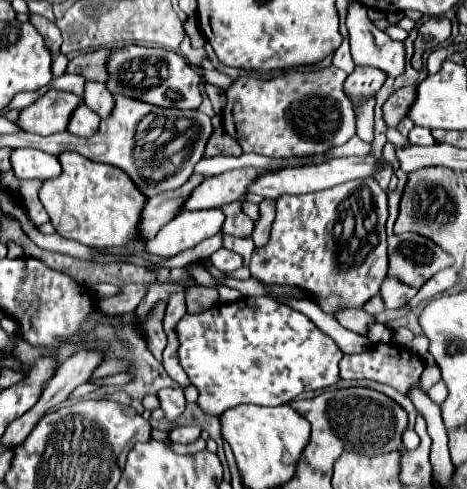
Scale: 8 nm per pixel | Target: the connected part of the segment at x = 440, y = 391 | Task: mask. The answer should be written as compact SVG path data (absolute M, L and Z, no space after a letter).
M440 380L438 383L436 383L429 391L428 395L435 402L437 405L441 405L445 398L448 396L448 389L443 382L443 380Z

